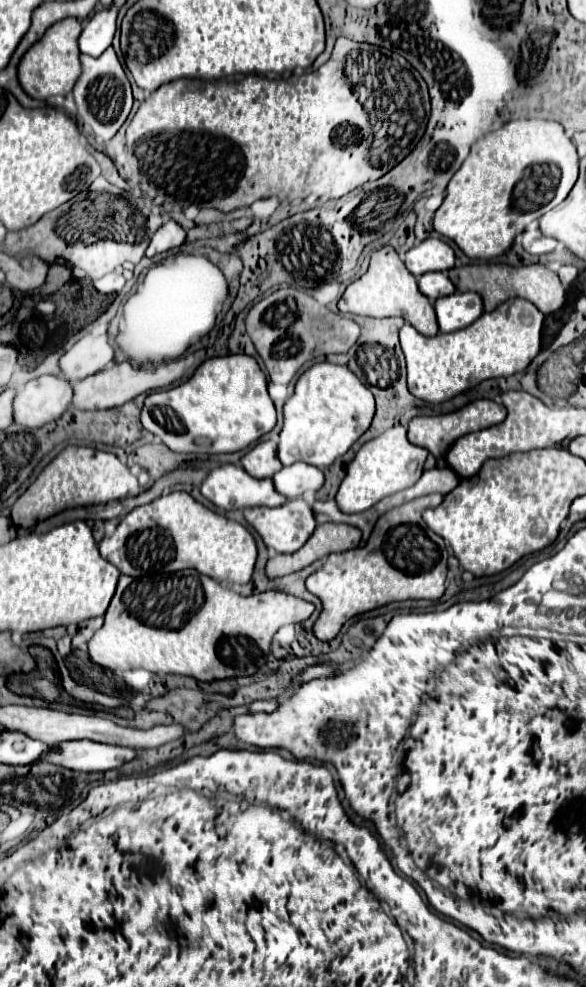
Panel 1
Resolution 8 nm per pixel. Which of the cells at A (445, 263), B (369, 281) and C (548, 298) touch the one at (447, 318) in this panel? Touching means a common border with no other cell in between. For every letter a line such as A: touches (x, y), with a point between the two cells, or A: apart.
A: apart
B: touches (436, 318)
C: touches (481, 299)

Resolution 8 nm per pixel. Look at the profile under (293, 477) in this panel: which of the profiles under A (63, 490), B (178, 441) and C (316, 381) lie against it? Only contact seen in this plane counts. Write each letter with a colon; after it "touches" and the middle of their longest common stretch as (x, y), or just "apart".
A: apart
B: apart
C: touches (305, 462)

